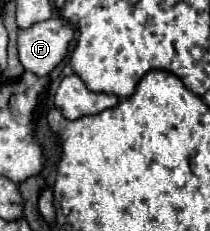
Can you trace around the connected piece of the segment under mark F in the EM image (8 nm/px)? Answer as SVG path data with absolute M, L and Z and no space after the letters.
M58 16L20 30L18 54L22 66L36 76L48 76L66 58L72 38L74 28Z

